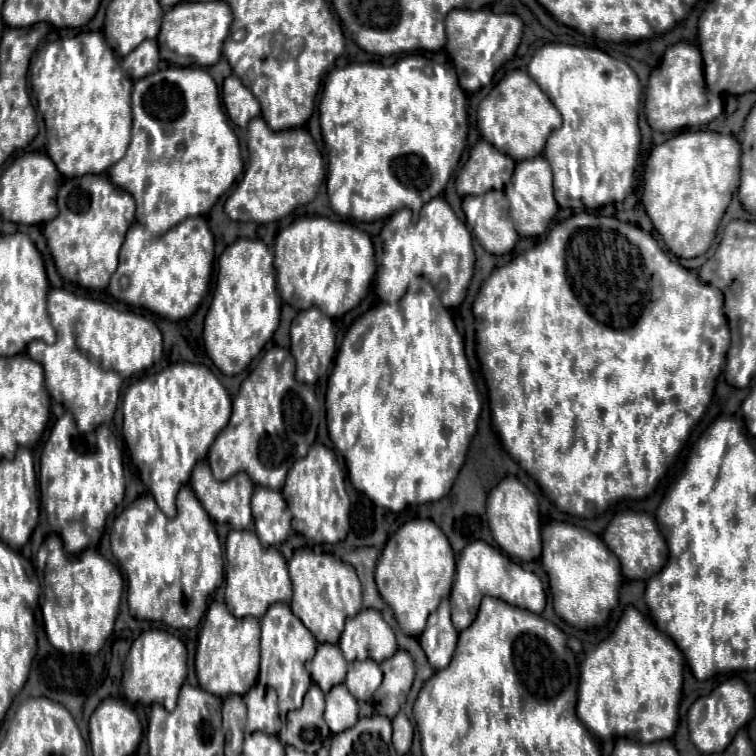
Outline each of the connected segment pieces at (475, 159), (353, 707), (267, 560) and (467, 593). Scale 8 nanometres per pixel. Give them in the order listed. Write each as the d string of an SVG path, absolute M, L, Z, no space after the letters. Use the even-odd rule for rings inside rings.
M478 141L470 151L470 159L456 177L456 191L464 197L482 195L490 189L504 189L514 167L516 163L508 155L500 153L488 141Z
M344 685L332 687L332 691L326 695L324 719L334 735L350 729L358 721L358 703Z
M230 531L226 539L226 607L234 617L262 619L272 603L290 603L292 587L286 559L278 549L264 549L254 531Z
M474 541L474 543L466 545L464 551L456 558L456 579L454 579L454 587L452 587L448 598L451 606L452 623L458 631L466 629L474 621L480 599L484 595L498 597L510 605L528 609L532 613L542 613L544 603L546 603L542 581L534 573L524 571L504 551L492 547L484 541Z

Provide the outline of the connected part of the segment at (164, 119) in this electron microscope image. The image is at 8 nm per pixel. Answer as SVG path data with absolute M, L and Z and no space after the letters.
M168 67L134 83L132 91L132 139L126 155L108 169L114 185L130 191L136 199L136 221L152 235L164 235L180 221L208 215L224 191L240 175L244 163L240 143L222 109L214 79L200 67Z

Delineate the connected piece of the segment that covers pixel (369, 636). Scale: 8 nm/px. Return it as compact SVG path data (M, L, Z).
M364 609L350 619L338 645L348 663L354 659L374 659L376 663L382 663L398 649L394 631L376 609Z

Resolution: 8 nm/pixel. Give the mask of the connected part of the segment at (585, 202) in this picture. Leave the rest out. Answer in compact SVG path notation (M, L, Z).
M548 43L532 55L528 75L562 115L562 127L552 131L544 149L552 167L556 203L564 209L584 211L624 201L632 191L640 153L638 109L642 85L636 73L624 61L600 49Z

